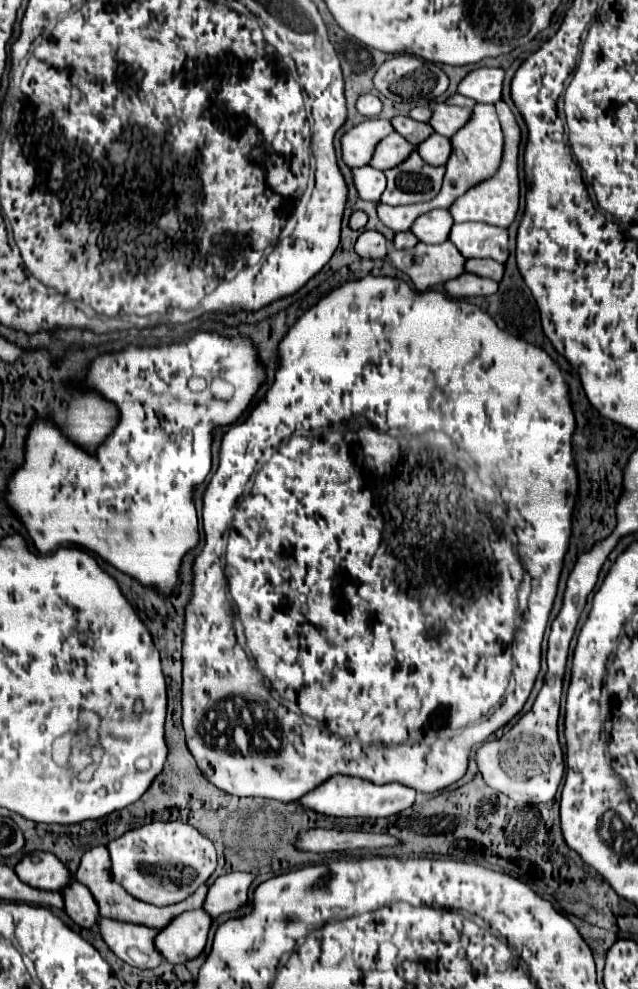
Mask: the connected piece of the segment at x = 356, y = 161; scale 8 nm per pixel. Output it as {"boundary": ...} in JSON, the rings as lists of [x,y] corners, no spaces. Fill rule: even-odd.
{"boundary":[[[372,118],[354,126],[350,132],[342,136],[344,162],[350,168],[368,166],[378,140],[386,138],[390,132],[394,132],[394,126],[390,124],[390,120],[384,120],[384,118]]]}

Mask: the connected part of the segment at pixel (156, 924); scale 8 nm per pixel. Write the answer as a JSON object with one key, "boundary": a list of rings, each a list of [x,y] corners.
{"boundary":[[[96,846],[92,850],[88,850],[84,856],[82,856],[82,862],[80,862],[80,868],[76,872],[76,880],[84,886],[90,888],[90,892],[94,894],[94,900],[98,902],[100,906],[100,916],[104,918],[112,918],[112,920],[122,920],[122,922],[134,922],[134,924],[144,924],[144,926],[150,926],[150,928],[166,928],[166,924],[170,924],[170,920],[174,920],[176,916],[180,916],[182,912],[186,910],[194,910],[194,908],[202,908],[204,900],[206,900],[206,892],[208,892],[208,886],[200,886],[192,896],[188,896],[186,900],[178,902],[178,904],[172,904],[172,906],[150,906],[142,900],[136,900],[134,896],[130,896],[114,878],[112,878],[112,872],[110,872],[110,854],[108,854],[108,848],[106,846]]]}

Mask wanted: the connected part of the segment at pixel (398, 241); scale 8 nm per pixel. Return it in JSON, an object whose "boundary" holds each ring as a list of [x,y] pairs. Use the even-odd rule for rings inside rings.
{"boundary":[[[400,232],[400,234],[396,234],[396,238],[394,238],[394,246],[396,246],[398,250],[414,248],[416,244],[418,244],[418,238],[416,238],[412,232]]]}

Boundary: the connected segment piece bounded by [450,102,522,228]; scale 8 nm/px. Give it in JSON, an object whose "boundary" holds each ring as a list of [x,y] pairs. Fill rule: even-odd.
{"boundary":[[[498,102],[496,104],[496,112],[502,124],[502,132],[504,132],[504,156],[502,156],[502,164],[500,170],[496,172],[496,176],[492,176],[490,180],[470,188],[464,196],[460,196],[454,206],[450,208],[450,214],[454,216],[456,222],[484,222],[490,226],[500,226],[500,228],[508,228],[516,214],[518,214],[518,206],[520,206],[520,178],[518,178],[518,148],[520,148],[520,126],[512,114],[512,110],[508,108],[506,102]]]}

